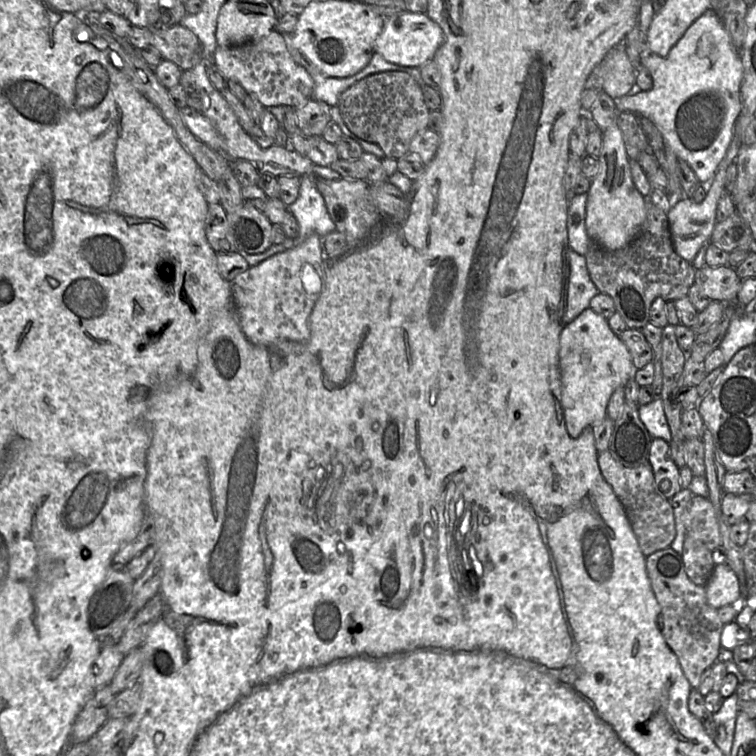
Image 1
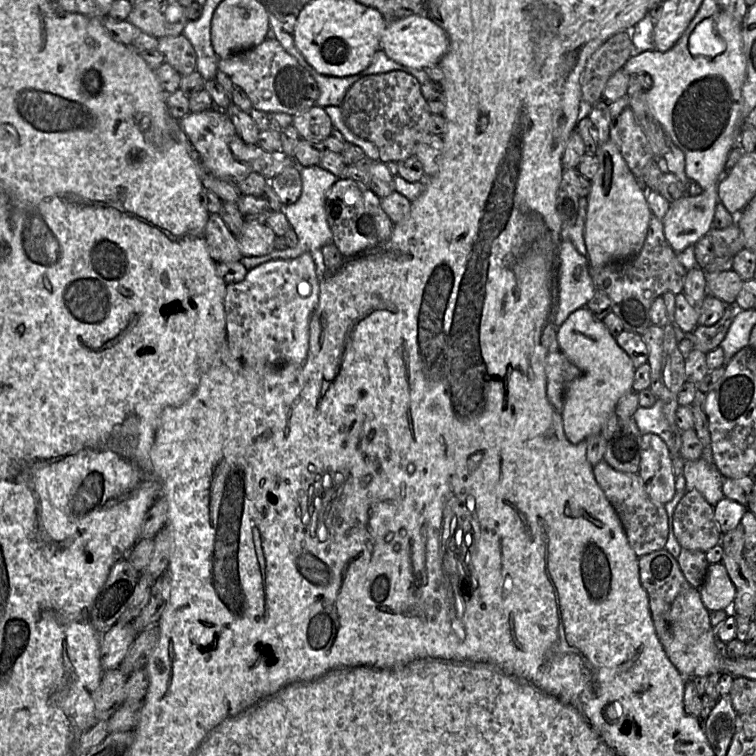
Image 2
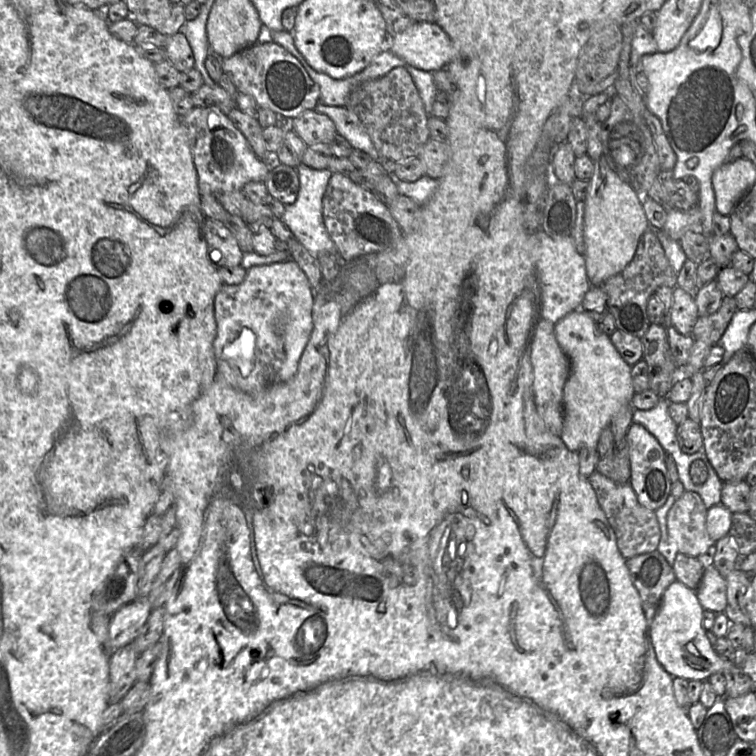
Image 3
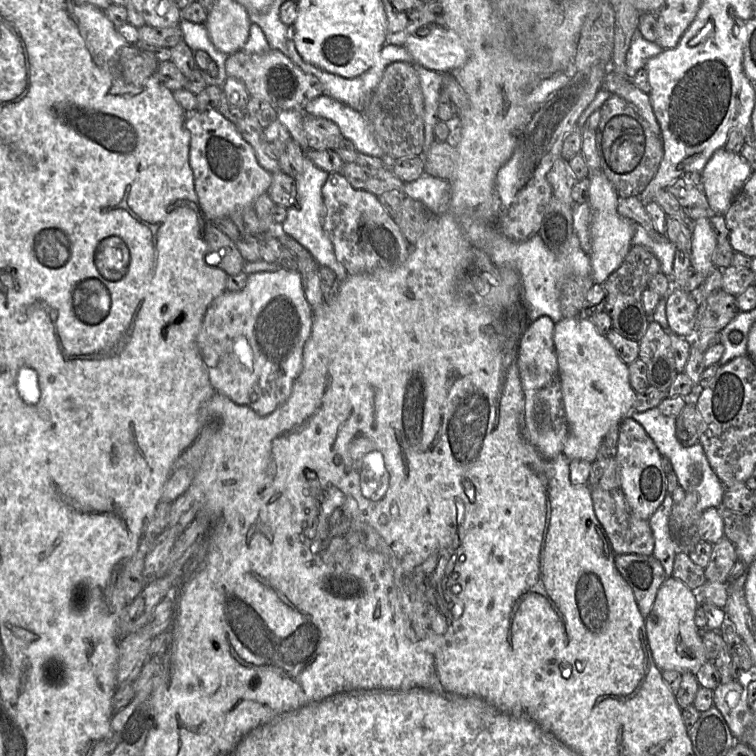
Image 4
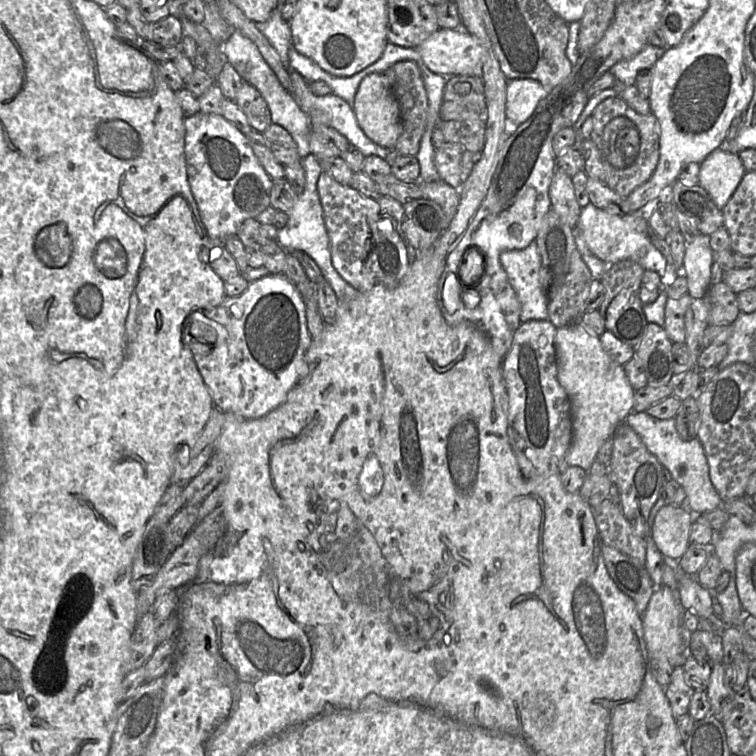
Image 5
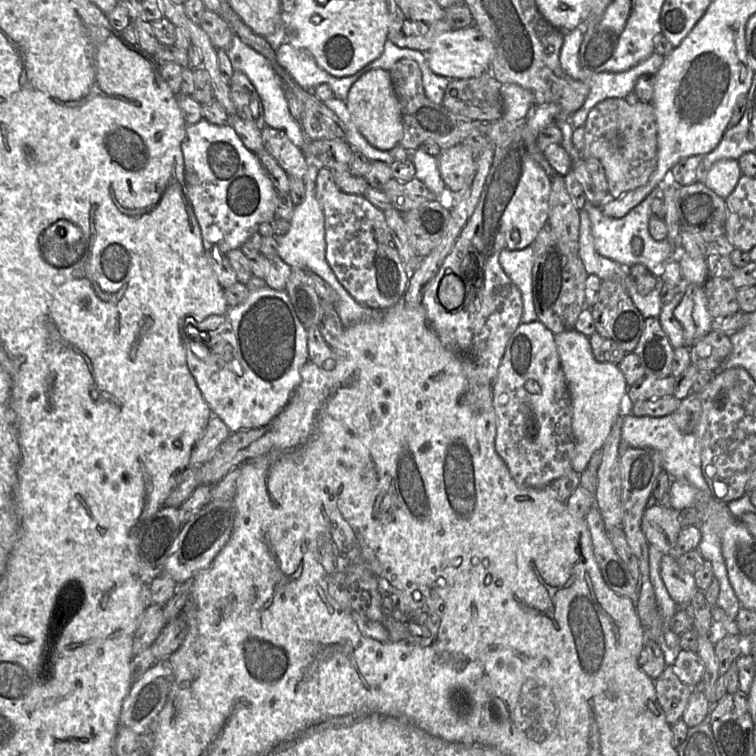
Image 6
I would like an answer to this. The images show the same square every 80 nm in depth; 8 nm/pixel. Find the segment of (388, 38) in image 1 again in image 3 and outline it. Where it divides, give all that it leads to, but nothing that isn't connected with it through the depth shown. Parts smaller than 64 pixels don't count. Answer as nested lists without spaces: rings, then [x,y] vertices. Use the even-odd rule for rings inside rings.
[[[415,21],[401,33],[388,39],[387,48],[417,69],[435,72],[457,57],[457,48],[436,23]]]

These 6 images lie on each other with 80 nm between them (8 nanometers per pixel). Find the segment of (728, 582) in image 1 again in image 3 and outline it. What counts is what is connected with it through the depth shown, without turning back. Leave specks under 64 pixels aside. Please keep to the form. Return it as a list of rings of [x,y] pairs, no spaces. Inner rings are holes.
[[[713,565],[706,568],[696,593],[704,610],[715,613],[725,611],[727,606],[726,577],[722,576]]]

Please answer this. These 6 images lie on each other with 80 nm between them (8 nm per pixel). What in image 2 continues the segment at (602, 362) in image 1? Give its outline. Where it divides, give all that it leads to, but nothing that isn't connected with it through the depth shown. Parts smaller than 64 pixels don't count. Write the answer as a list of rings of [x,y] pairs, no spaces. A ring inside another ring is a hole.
[[[587,307],[571,313],[557,328],[556,337],[560,350],[578,370],[565,390],[561,412],[566,438],[578,444],[590,435],[600,433],[602,425],[615,412],[619,400],[632,391],[636,368],[603,321],[595,318]]]

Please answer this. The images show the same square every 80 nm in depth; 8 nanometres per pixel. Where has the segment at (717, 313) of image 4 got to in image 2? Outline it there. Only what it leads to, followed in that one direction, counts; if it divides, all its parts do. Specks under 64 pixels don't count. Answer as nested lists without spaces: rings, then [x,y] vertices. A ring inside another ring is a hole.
[[[726,305],[723,316],[714,325],[697,325],[693,331],[694,348],[704,353],[708,353],[720,346],[733,321],[736,311],[736,306]]]

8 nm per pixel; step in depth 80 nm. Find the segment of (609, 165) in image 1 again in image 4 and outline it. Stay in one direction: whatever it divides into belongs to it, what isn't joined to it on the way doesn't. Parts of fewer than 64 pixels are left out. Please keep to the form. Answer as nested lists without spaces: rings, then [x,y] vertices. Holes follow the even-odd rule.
[[[591,171],[588,204],[591,210],[590,236],[592,250],[590,255],[591,276],[594,283],[603,284],[607,278],[622,264],[633,246],[635,224],[618,211],[618,194],[614,187],[600,171]]]

